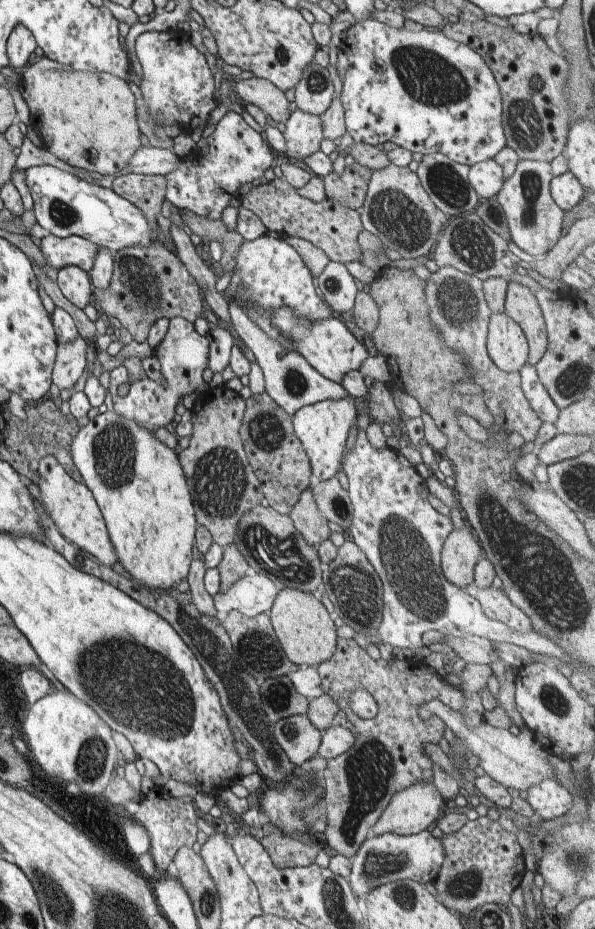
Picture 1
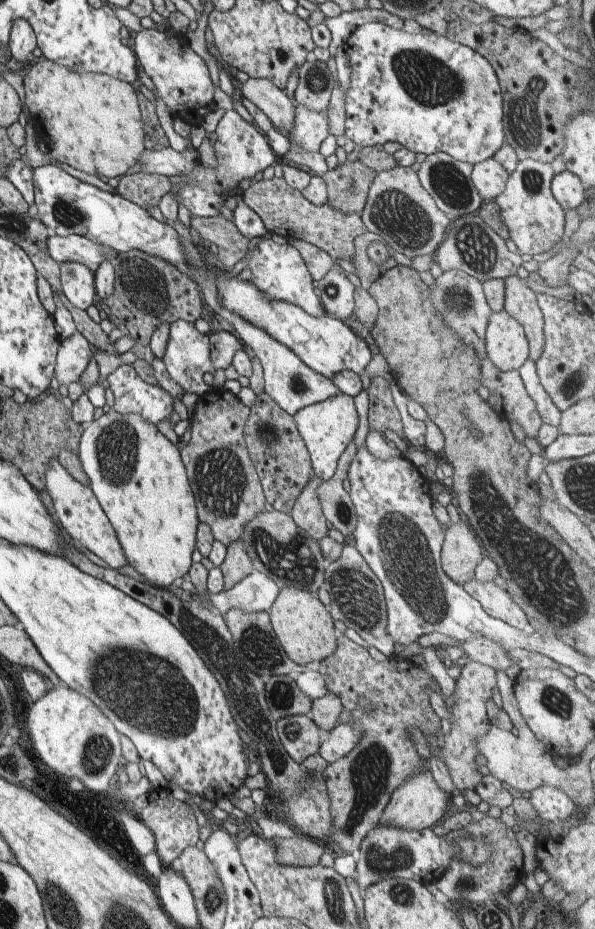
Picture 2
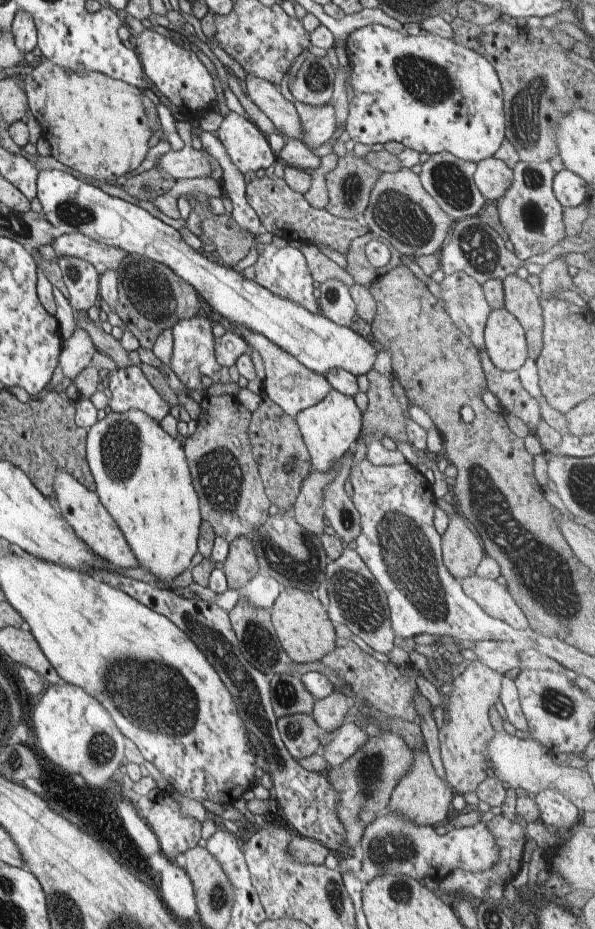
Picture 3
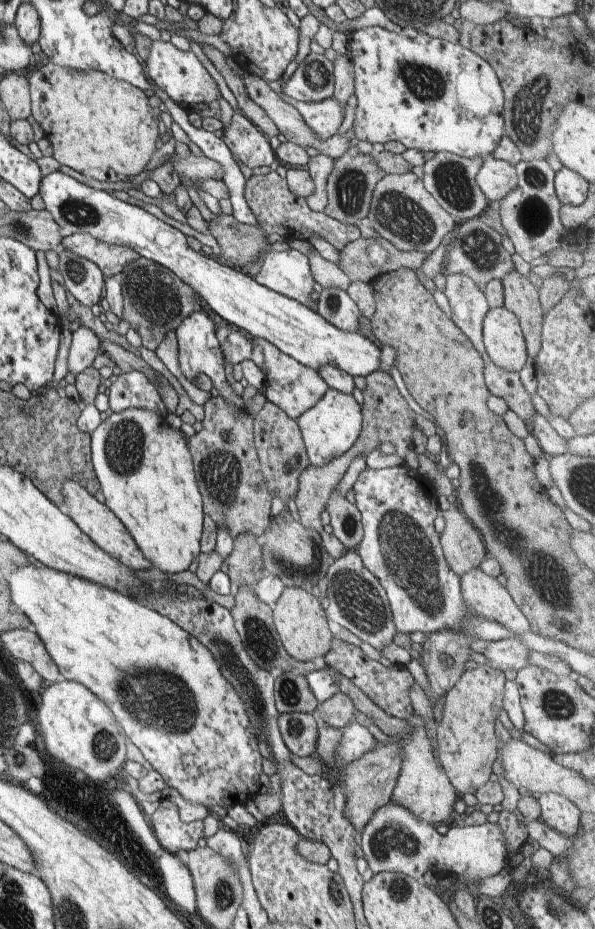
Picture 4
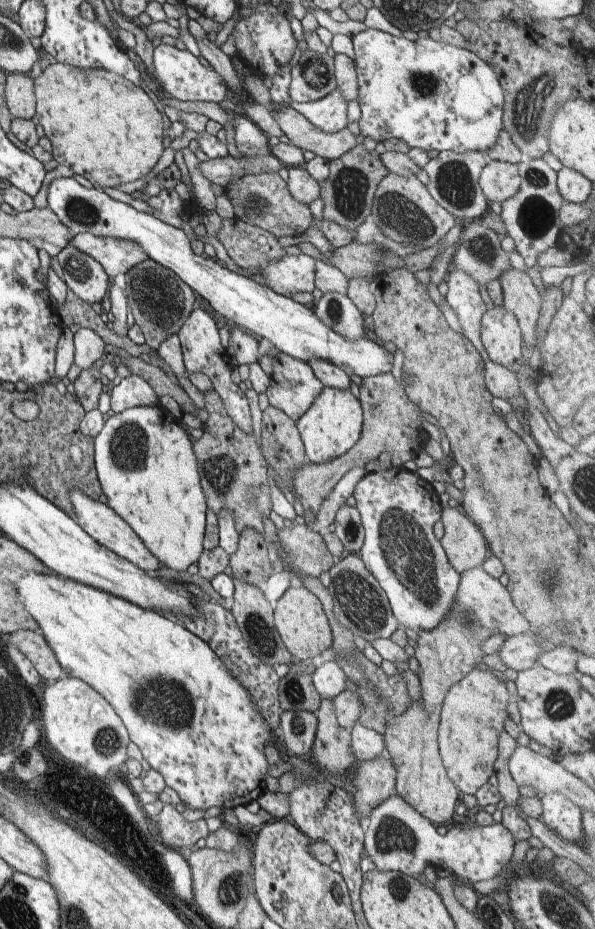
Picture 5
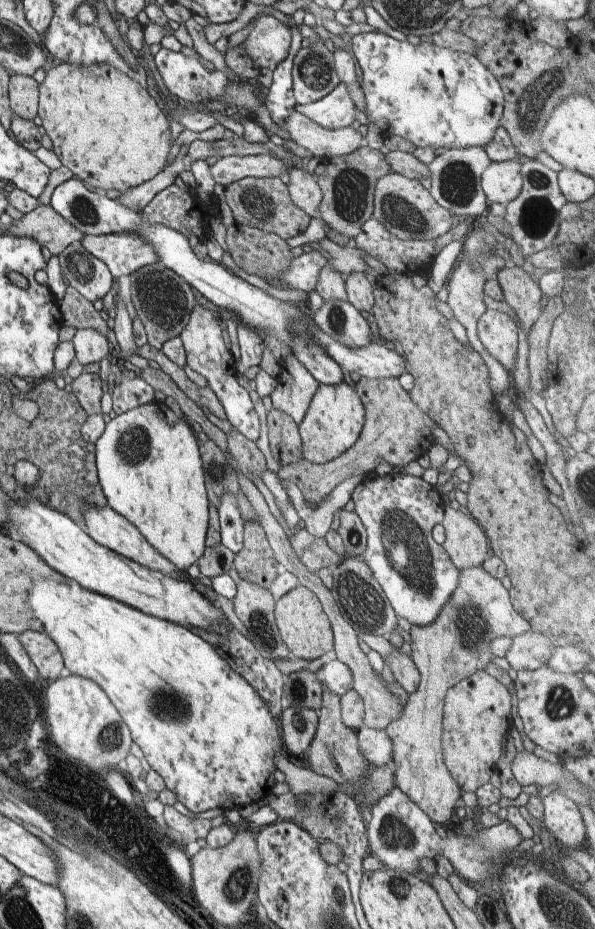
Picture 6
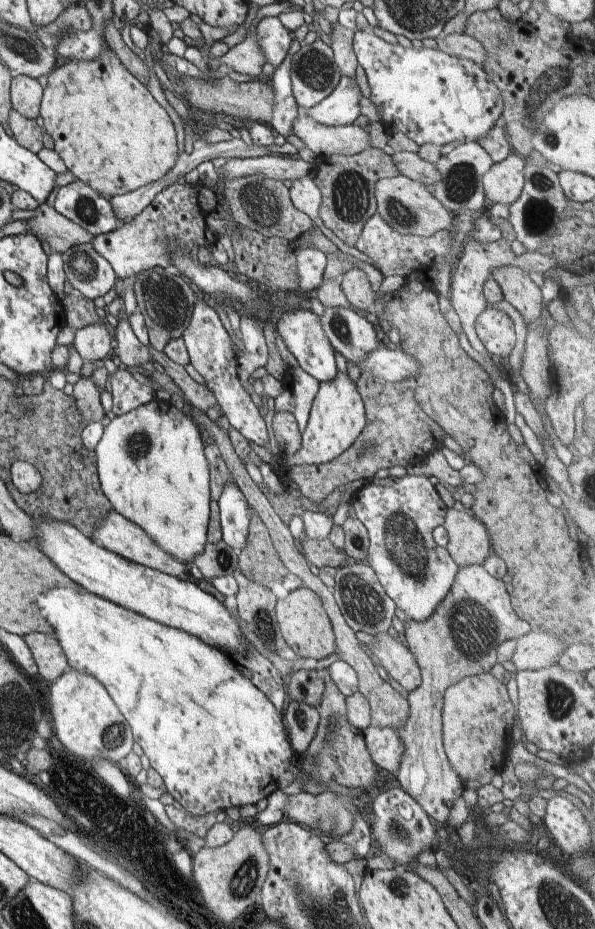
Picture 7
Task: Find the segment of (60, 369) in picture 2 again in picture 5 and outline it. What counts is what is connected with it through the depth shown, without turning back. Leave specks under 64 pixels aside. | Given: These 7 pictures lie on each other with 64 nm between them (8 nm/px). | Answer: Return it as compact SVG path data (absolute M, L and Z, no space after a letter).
M79 328L74 334L74 364L80 370L89 369L96 360L110 357L110 348L94 330Z

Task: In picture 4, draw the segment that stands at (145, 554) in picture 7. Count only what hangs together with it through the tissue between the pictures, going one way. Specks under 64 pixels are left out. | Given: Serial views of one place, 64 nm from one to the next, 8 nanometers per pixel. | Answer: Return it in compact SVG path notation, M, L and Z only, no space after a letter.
M64 480L62 483L62 495L64 502L62 509L65 514L70 516L78 525L78 528L90 538L98 548L102 548L106 554L114 556L118 562L122 562L124 566L135 570L145 570L153 568L150 560L146 560L146 556L140 552L138 544L134 542L134 538L130 536L130 532L126 530L126 526L120 522L118 516L111 512L106 503L102 501L99 495L86 492L76 480Z

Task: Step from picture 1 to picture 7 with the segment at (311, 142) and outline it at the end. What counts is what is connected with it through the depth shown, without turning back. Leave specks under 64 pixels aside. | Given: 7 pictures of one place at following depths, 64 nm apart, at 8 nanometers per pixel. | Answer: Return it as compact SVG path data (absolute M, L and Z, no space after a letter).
M344 76L328 98L324 98L312 108L301 108L301 113L324 126L350 125L363 113L360 106L362 97L356 78Z

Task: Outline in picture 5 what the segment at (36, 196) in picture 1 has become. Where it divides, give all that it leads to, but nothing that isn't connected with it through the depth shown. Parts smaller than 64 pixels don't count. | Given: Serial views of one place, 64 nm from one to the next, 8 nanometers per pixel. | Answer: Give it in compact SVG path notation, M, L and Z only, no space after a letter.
M63 177L52 180L48 186L48 207L54 212L60 222L74 234L86 234L98 236L100 238L118 238L122 240L130 240L136 242L144 252L148 255L148 259L155 260L158 264L169 268L175 272L180 279L183 280L196 294L200 294L220 316L224 316L229 324L240 327L250 332L258 339L266 338L270 340L278 350L287 355L302 360L302 362L310 362L310 360L328 360L332 364L336 364L350 376L371 377L380 376L380 374L390 373L393 366L393 355L386 352L384 346L378 345L372 340L362 338L362 340L348 340L344 336L340 336L334 332L332 328L326 326L320 318L316 318L312 305L303 305L287 298L271 288L263 285L261 282L253 281L249 277L242 274L232 272L226 266L220 266L218 262L212 260L206 255L199 256L190 248L190 240L186 237L183 229L169 225L159 216L143 213L134 209L127 203L112 199L108 194L104 193L102 188L97 190L78 177Z

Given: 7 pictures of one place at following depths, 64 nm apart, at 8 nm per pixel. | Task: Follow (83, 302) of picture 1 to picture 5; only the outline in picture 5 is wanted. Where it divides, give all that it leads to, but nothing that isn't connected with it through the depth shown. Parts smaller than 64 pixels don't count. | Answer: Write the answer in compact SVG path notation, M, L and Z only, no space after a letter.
M68 244L57 259L62 267L62 278L69 290L84 302L103 302L111 285L111 279L98 260Z

